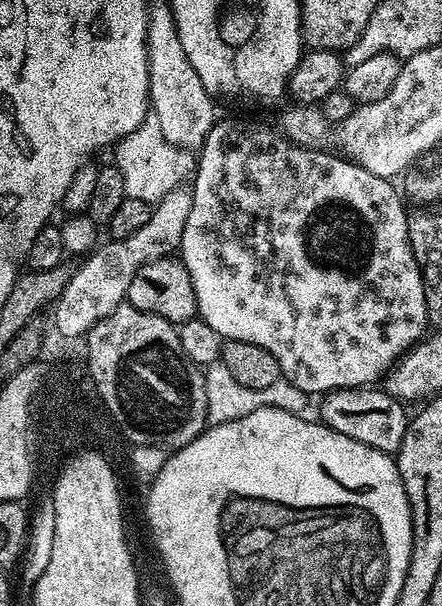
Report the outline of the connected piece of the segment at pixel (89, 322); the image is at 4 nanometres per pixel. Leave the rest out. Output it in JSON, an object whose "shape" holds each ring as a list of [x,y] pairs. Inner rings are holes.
{"shape":[[[179,186],[159,202],[152,210],[149,221],[141,229],[137,229],[137,233],[133,233],[127,239],[111,239],[107,241],[104,247],[102,245],[96,246],[82,260],[84,263],[79,268],[74,268],[71,280],[67,282],[65,289],[60,293],[57,302],[54,304],[55,327],[59,330],[56,332],[68,341],[78,340],[80,337],[86,336],[91,327],[97,325],[97,321],[109,317],[109,313],[113,313],[120,307],[127,298],[129,281],[133,281],[133,277],[137,277],[137,269],[141,269],[141,265],[145,265],[154,259],[170,256],[176,250],[177,244],[183,236],[185,217],[190,208],[191,192],[186,186]]]}

